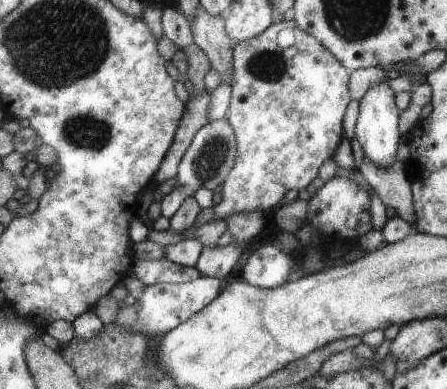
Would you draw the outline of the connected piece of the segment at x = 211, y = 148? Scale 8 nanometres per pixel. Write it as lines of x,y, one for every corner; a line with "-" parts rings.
223,120
208,122
192,140
189,150
185,153
179,165
179,186
160,201
160,212
163,217
171,219
187,197
194,196
198,188
204,186
211,191
217,191
227,178
229,171
233,169
236,157
236,138
231,125

